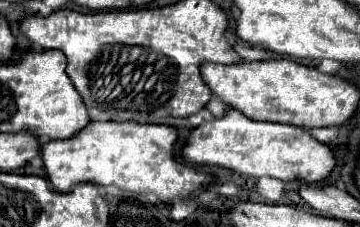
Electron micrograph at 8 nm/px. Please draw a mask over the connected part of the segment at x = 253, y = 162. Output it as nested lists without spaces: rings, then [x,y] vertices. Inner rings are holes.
[[[226,108],[224,116],[204,120],[198,128],[192,128],[188,142],[182,148],[182,158],[190,164],[220,166],[256,178],[272,176],[284,182],[294,178],[318,182],[324,180],[334,168],[334,156],[330,148],[314,140],[302,128],[280,122],[256,122],[234,108]]]

